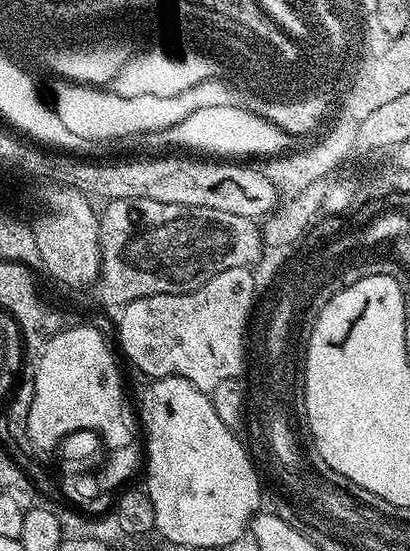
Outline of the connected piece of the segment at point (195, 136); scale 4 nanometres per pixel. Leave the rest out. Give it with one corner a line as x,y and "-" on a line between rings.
235,102
219,104
207,110
194,111
189,114
189,119
178,126
171,128
165,134
160,132
146,133
145,140
151,148
163,148
167,150
190,150
195,154
210,154
212,157
234,157
234,158
272,158
294,149
296,137
292,133
279,128
273,121
269,121
251,112
247,106
238,108

